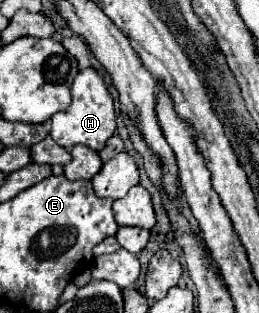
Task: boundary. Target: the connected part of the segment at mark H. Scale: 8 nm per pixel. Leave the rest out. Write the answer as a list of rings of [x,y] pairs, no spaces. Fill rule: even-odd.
[[[94,68],[78,72],[76,80],[72,82],[72,104],[64,112],[52,116],[52,130],[50,130],[52,138],[66,150],[74,148],[76,144],[84,144],[92,150],[102,150],[106,140],[114,134],[114,130],[116,130],[114,100],[112,94],[108,92],[104,78]]]

